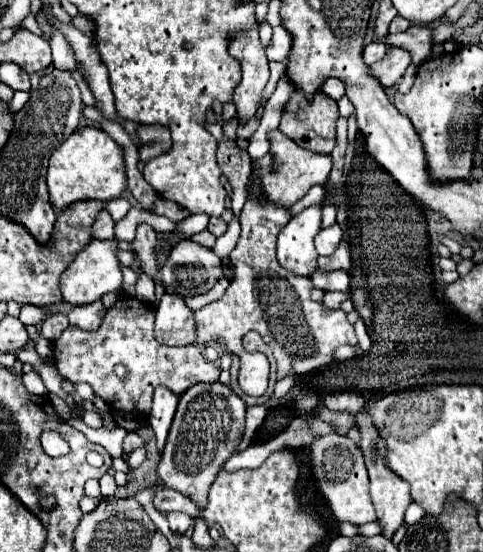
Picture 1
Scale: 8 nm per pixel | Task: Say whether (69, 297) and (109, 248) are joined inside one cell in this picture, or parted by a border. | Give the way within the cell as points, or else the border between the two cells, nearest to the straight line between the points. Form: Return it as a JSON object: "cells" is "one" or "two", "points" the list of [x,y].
{"cells":"one","points":[[93,270]]}

